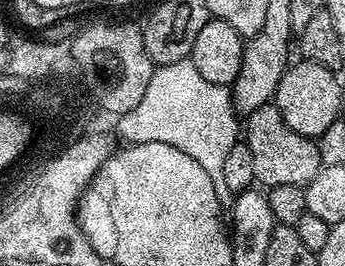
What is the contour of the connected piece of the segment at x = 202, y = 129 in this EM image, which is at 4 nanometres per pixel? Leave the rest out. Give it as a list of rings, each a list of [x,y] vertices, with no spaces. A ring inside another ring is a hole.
[[[188,58],[171,64],[160,64],[155,67],[152,78],[148,82],[148,90],[144,90],[144,98],[132,106],[122,116],[117,117],[118,132],[123,136],[123,141],[130,144],[143,144],[144,142],[164,142],[164,146],[176,146],[183,154],[188,154],[195,162],[204,166],[208,178],[212,178],[212,186],[216,186],[216,198],[222,204],[229,205],[232,194],[224,182],[224,161],[228,150],[240,140],[240,116],[234,110],[232,92],[225,84],[213,84],[208,78],[200,75],[200,70]]]

